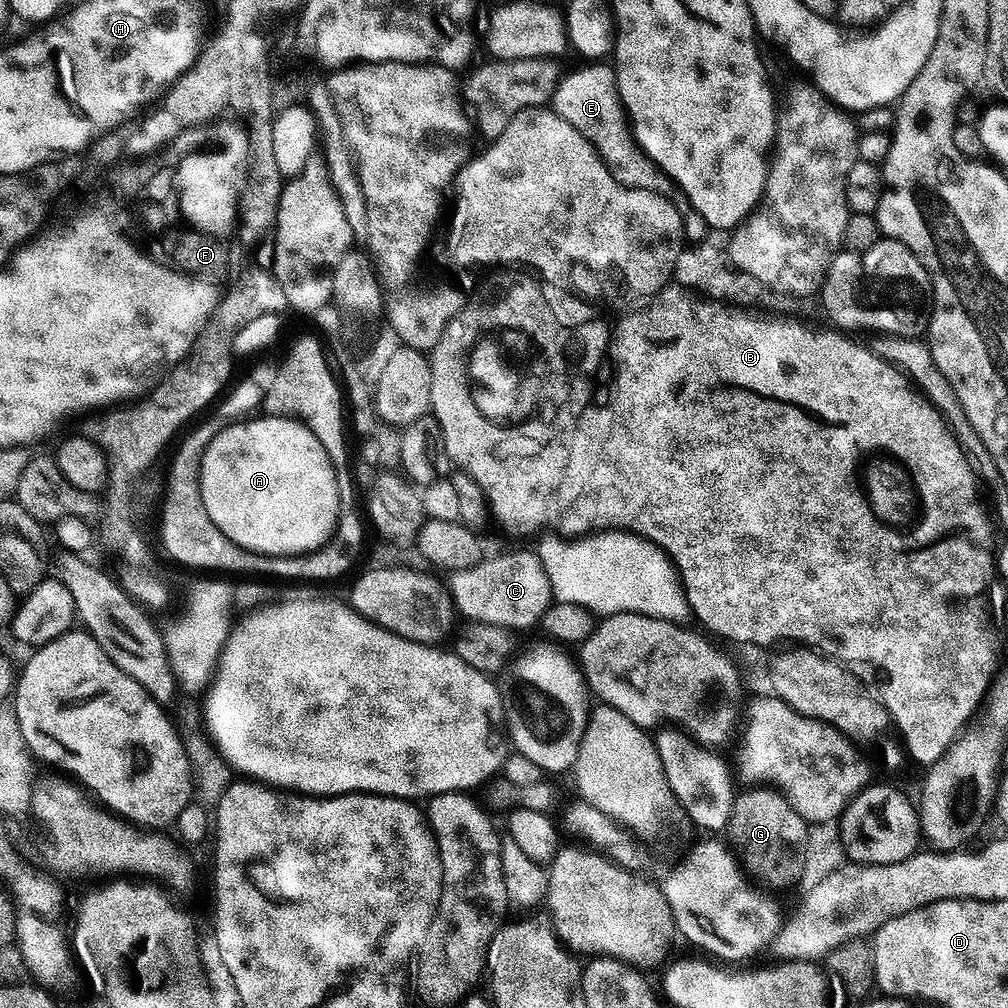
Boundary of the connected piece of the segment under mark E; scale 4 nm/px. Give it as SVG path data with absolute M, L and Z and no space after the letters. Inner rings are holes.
M588 62L583 66L585 68L580 68L577 72L565 71L561 75L550 101L552 111L566 118L566 122L570 122L570 126L574 126L574 130L578 130L578 134L582 134L582 138L586 138L586 142L594 146L594 150L619 184L668 197L684 218L685 237L692 242L704 242L710 235L710 229L702 214L694 210L692 203L676 187L675 182L636 145L636 137L632 134L632 126L618 94L615 67L608 62Z

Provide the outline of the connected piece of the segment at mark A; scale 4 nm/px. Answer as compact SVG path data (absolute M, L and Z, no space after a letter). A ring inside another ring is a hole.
M261 415L261 420L248 420L243 422L232 422L223 428L217 436L210 442L210 446L205 450L204 457L200 463L200 489L202 490L202 502L206 506L206 514L238 546L242 546L251 552L260 552L264 556L298 556L305 552L312 552L315 548L320 548L332 536L336 530L336 517L340 515L340 499L338 498L338 478L334 474L334 466L322 450L322 442L310 434L310 430L296 420L287 420L284 416Z

